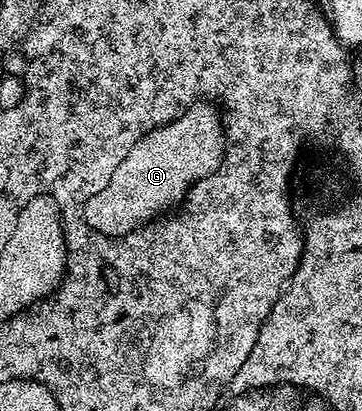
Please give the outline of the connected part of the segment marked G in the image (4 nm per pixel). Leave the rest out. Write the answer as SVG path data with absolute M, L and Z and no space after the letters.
M196 101L179 119L157 127L132 145L128 157L116 165L112 181L108 181L100 193L88 197L82 206L86 224L98 234L111 237L138 230L146 215L154 215L158 207L166 207L170 199L178 199L178 191L182 191L194 175L210 171L210 167L218 163L218 151L222 151L218 119L214 119L214 111L210 111L210 101Z

